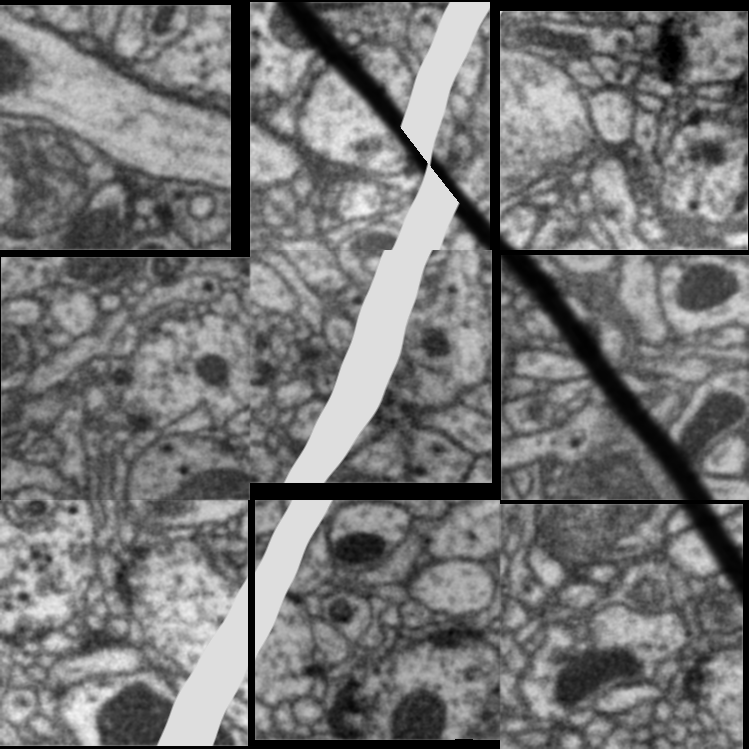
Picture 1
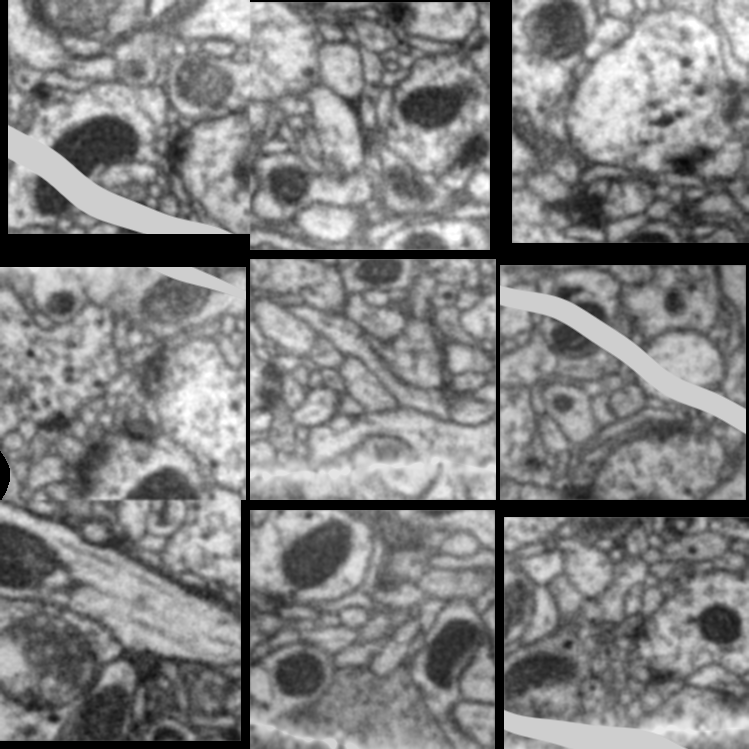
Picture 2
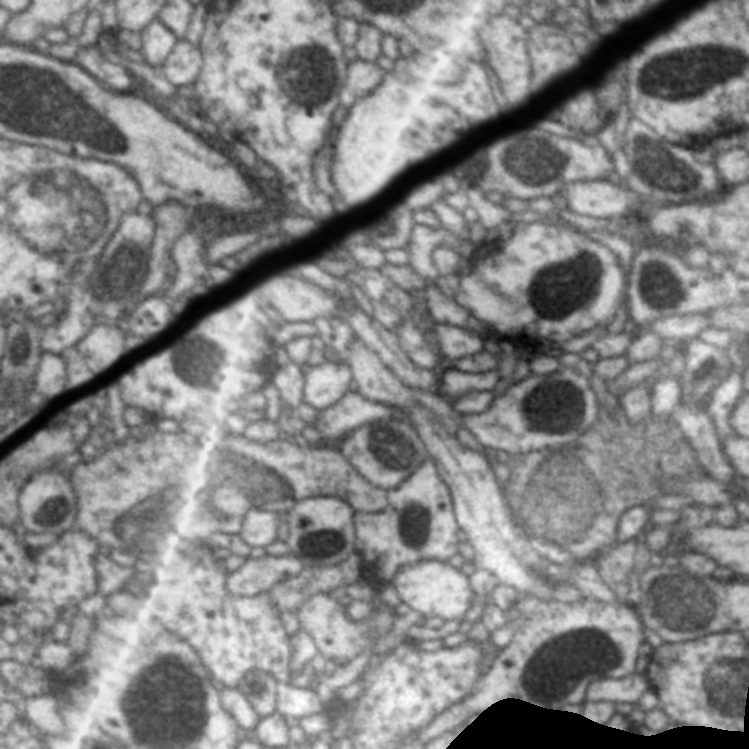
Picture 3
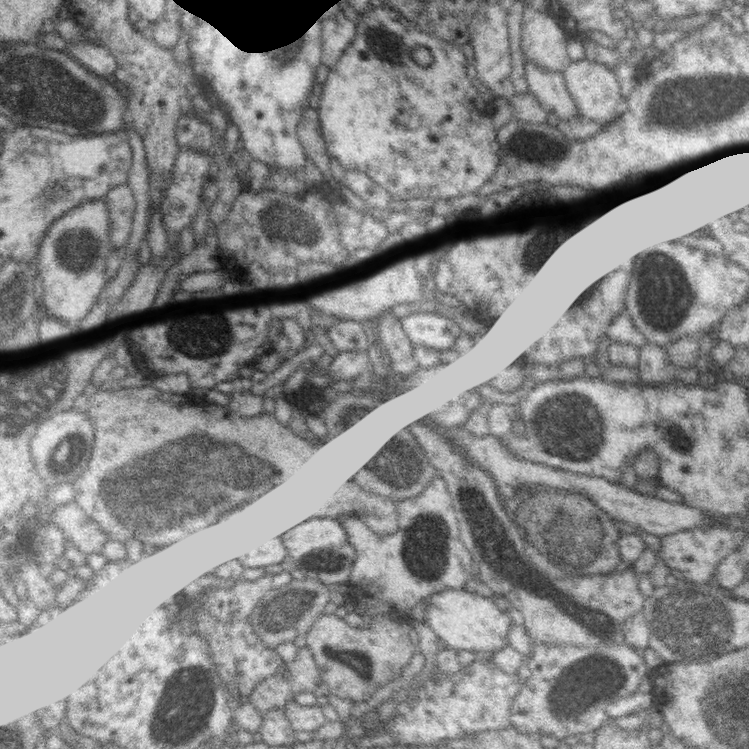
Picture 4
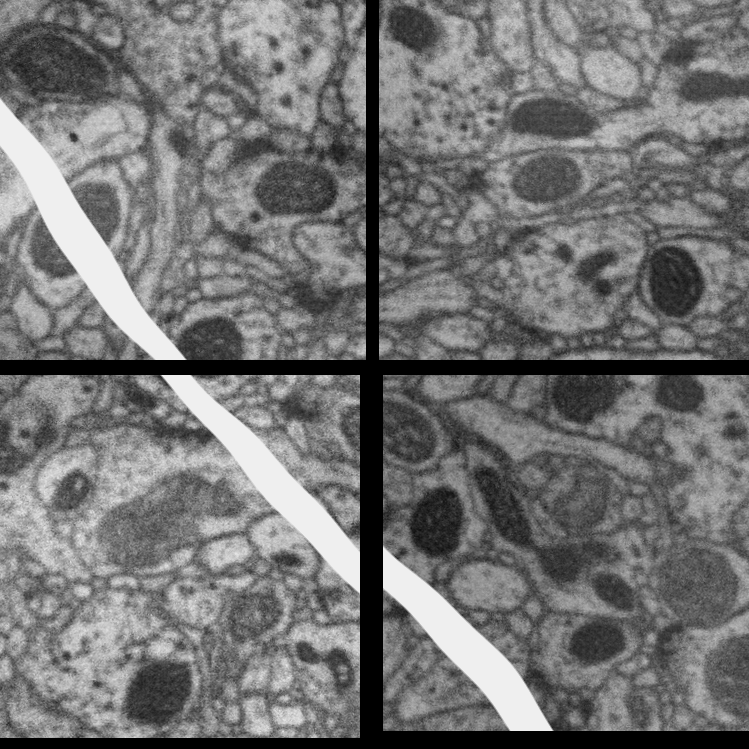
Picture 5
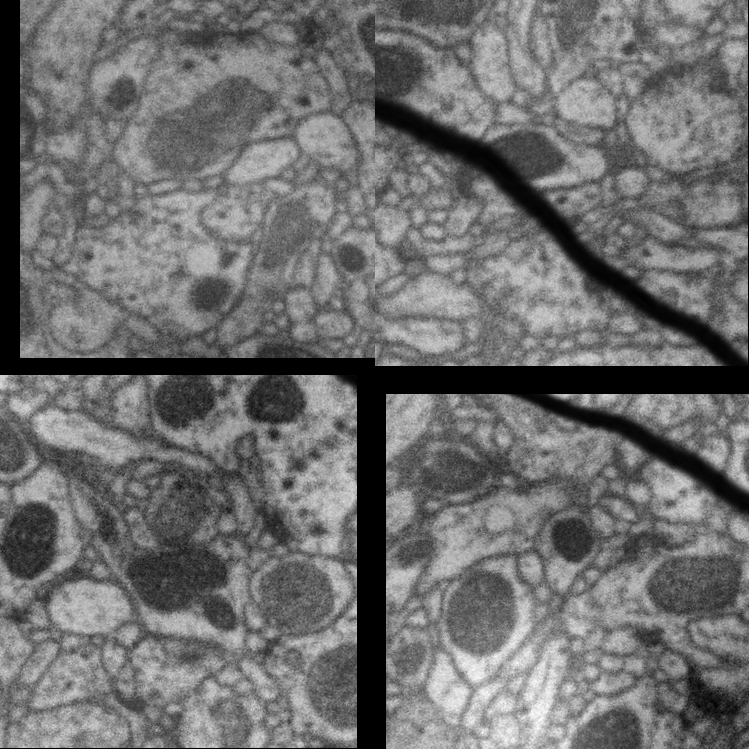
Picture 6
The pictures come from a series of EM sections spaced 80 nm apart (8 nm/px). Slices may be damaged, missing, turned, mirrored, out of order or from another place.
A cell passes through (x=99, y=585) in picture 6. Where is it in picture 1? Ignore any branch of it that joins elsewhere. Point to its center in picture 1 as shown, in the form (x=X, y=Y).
(x=459, y=587)

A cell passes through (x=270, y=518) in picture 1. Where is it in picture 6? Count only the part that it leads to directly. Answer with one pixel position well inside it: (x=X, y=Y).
(x=266, y=160)

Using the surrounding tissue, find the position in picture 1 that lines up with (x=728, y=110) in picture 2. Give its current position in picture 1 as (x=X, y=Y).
(x=457, y=151)

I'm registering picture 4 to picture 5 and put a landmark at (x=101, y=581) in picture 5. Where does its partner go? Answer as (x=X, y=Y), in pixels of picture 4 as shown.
(x=108, y=546)

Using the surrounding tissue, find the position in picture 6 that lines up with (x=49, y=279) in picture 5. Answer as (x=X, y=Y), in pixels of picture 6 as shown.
(x=468, y=658)

